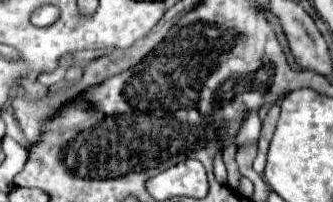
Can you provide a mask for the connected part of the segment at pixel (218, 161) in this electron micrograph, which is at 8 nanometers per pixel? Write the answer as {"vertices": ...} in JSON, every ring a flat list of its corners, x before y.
{"vertices":[[221,153,217,154,214,158,213,172,218,182,227,184,227,171]]}

